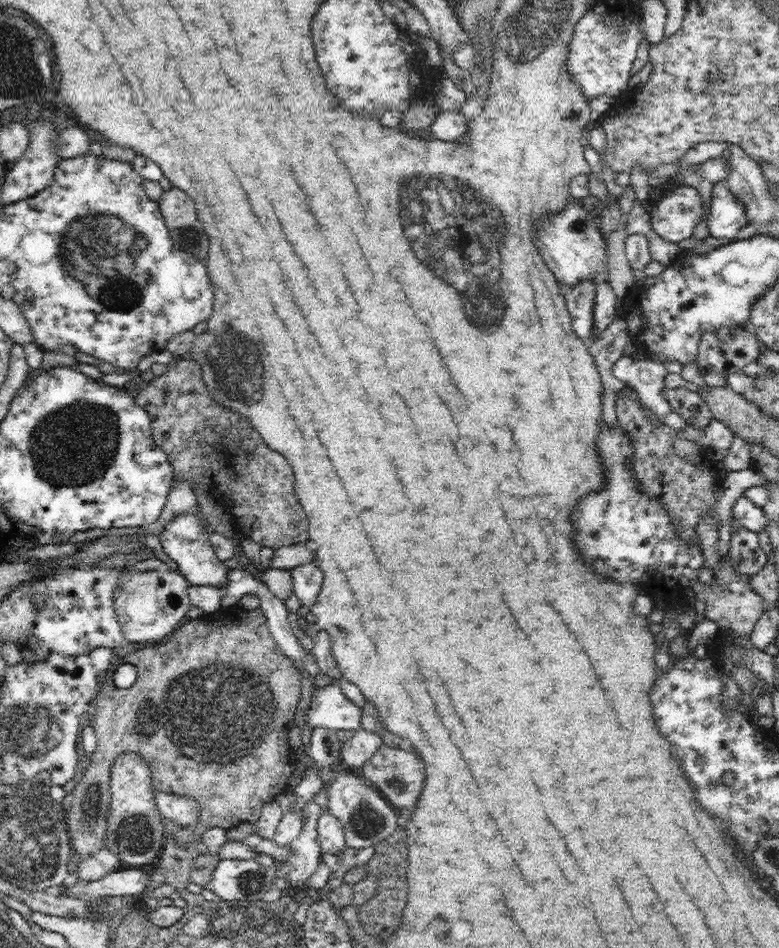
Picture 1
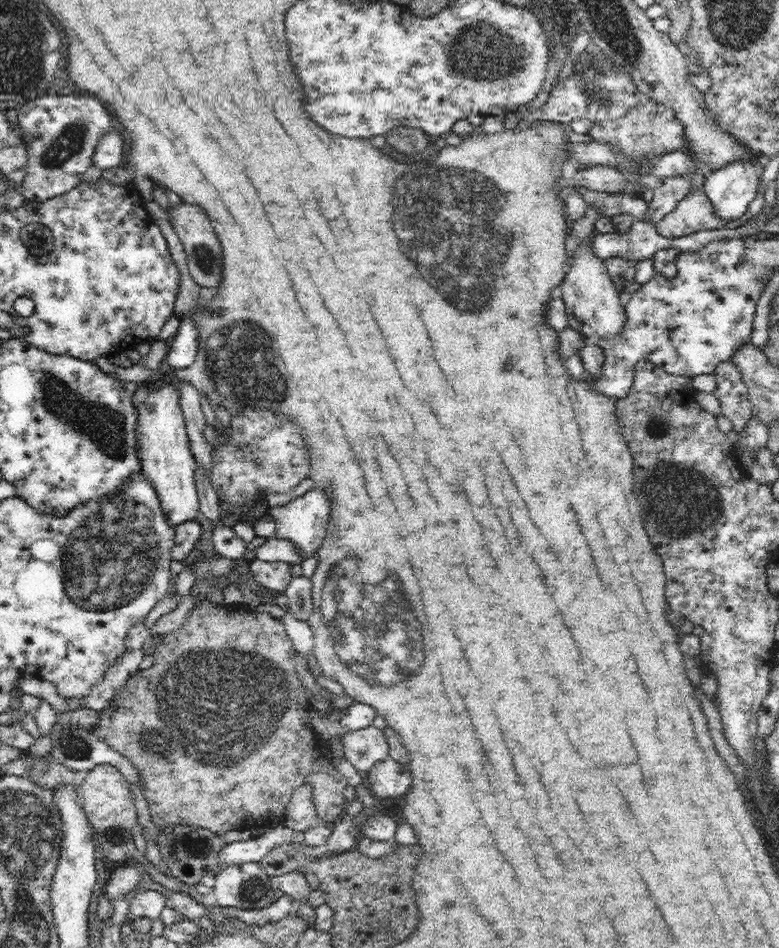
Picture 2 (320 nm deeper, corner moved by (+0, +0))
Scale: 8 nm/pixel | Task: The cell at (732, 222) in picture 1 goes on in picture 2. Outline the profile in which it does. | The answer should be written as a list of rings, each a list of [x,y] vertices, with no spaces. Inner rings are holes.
[[[755,159],[751,163],[735,162],[705,178],[703,188],[716,218],[727,223],[748,212],[756,198],[763,167]]]

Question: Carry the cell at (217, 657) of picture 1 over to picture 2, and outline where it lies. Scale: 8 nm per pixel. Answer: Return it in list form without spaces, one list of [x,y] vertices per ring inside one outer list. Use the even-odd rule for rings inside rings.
[[[199,598],[194,600],[181,626],[176,631],[164,635],[163,639],[157,643],[153,664],[147,669],[138,669],[138,672],[132,673],[121,688],[124,695],[99,712],[100,720],[89,730],[90,735],[110,745],[114,751],[132,758],[134,766],[142,775],[145,786],[144,794],[149,802],[149,813],[159,835],[162,835],[168,828],[178,833],[182,826],[198,827],[218,835],[238,829],[258,831],[275,823],[277,816],[284,812],[284,806],[288,804],[294,789],[302,784],[311,784],[314,787],[314,811],[316,811],[318,821],[326,822],[326,824],[339,823],[342,821],[347,806],[344,795],[342,795],[347,786],[346,777],[336,771],[332,765],[331,748],[323,744],[320,737],[316,737],[307,726],[304,726],[303,718],[312,706],[294,668],[296,650],[291,638],[285,632],[283,620],[282,618],[275,619],[268,613],[242,609],[242,612],[234,614],[230,622],[230,610],[233,608],[233,605],[214,605],[210,601],[201,601]]]

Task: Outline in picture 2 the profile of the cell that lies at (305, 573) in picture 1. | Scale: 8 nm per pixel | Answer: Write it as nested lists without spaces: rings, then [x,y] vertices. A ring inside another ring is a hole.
[[[318,490],[306,492],[302,496],[293,498],[285,505],[270,507],[268,513],[272,515],[275,521],[274,537],[290,541],[296,555],[298,555],[296,559],[300,559],[300,563],[308,560],[308,558],[314,558],[314,554],[318,552],[318,548],[325,541],[328,516],[330,516],[328,500],[322,492],[318,492]]]

